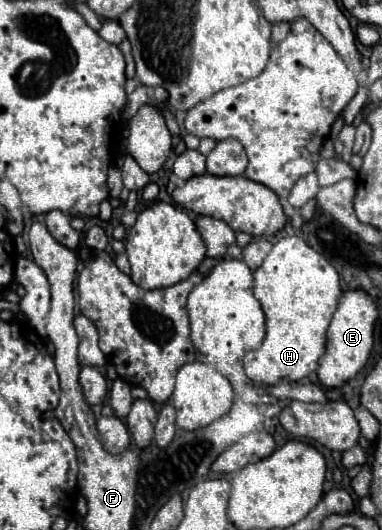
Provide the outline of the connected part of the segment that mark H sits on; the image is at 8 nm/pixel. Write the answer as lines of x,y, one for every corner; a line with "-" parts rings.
300,237
280,239
272,251
266,255
258,271
254,271
254,297
260,301
266,315
266,337
258,351
248,351
244,357
246,375
260,385
276,385
282,381
300,381
318,369
318,357
326,347
326,331
330,327
332,315
340,303
340,279
336,269
308,247

